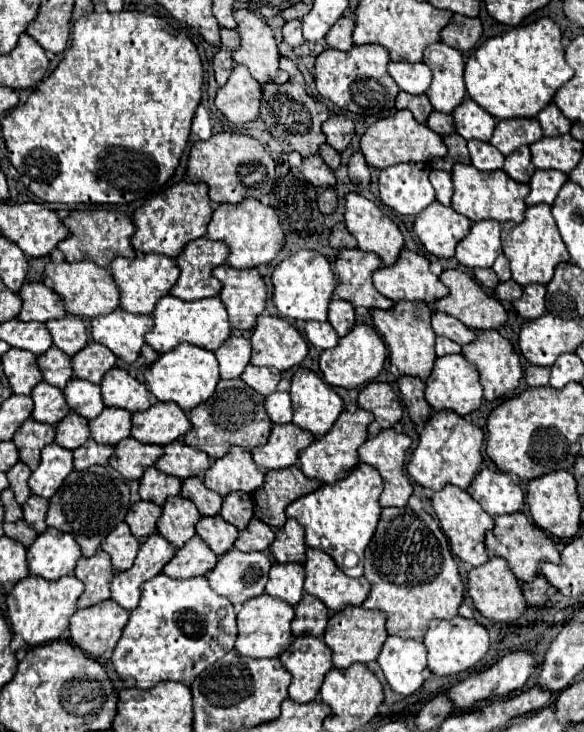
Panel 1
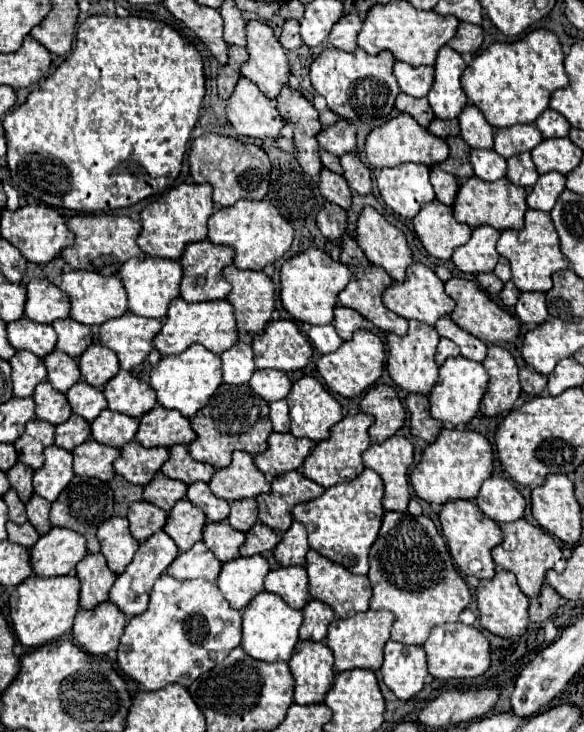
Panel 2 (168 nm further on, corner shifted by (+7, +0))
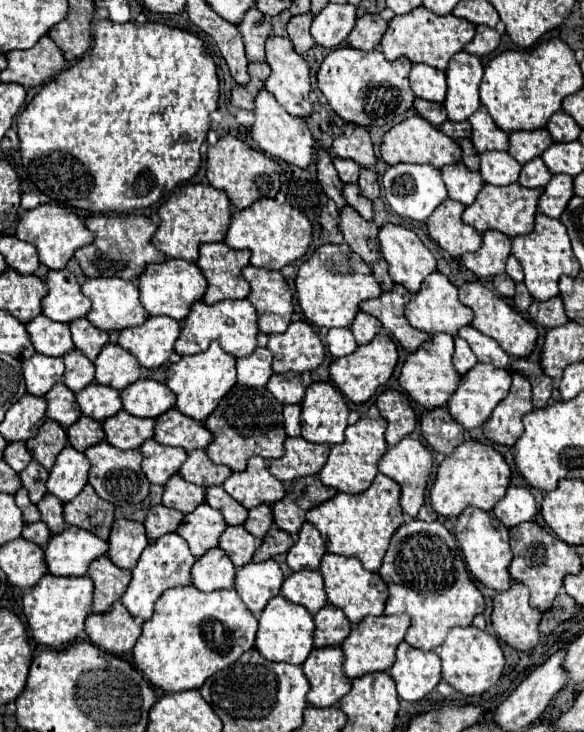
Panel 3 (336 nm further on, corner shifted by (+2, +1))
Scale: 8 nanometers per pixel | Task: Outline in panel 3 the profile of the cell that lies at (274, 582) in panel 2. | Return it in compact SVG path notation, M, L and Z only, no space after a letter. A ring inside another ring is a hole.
M303 569L299 573L291 573L281 585L281 595L293 603L307 607L311 615L315 615L327 603L323 577L319 571Z

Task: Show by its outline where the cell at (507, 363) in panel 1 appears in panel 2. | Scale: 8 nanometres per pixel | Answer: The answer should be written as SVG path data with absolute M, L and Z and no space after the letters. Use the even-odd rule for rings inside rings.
M490 346L488 358L482 364L490 374L490 384L482 398L480 412L488 418L506 416L522 392L518 382L518 366L512 360L512 354L500 346Z

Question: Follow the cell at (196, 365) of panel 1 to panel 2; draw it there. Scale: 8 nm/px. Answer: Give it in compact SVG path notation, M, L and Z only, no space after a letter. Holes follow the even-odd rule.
M190 346L186 352L176 356L162 356L160 362L152 368L150 386L156 390L158 402L164 408L174 408L186 418L192 418L194 412L204 408L216 388L222 384L220 356L206 350L204 346Z

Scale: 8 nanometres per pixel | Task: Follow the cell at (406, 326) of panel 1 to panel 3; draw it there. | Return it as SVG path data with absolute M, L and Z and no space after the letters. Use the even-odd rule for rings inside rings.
M435 333L435 335L431 335L429 341L425 341L417 351L413 351L405 359L405 363L401 367L399 383L423 409L445 405L447 399L451 397L451 393L455 391L455 387L459 383L459 375L453 369L451 355L453 355L453 337L449 333Z

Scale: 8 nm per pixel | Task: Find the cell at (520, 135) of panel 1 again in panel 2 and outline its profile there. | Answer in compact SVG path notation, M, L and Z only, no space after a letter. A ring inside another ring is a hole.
M516 124L510 128L500 128L494 134L494 150L502 158L512 158L522 152L530 152L542 142L542 134L534 124Z

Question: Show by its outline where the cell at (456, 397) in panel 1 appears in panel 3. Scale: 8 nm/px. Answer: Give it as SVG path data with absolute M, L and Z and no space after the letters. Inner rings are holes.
M477 363L471 371L461 375L459 387L455 389L453 397L447 401L447 411L453 417L453 421L463 425L465 429L479 427L483 421L487 421L497 403L509 393L509 387L511 387L511 375L507 369L497 369L487 363Z

